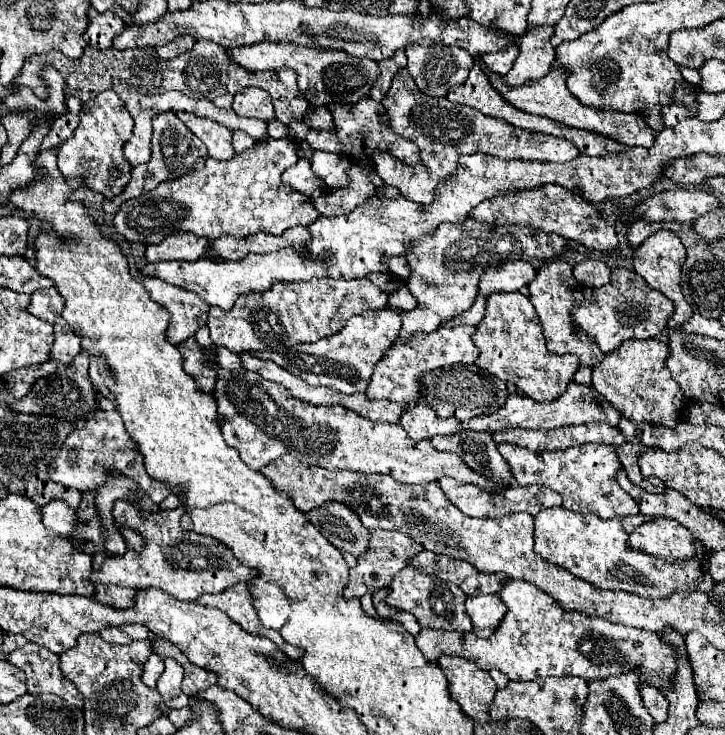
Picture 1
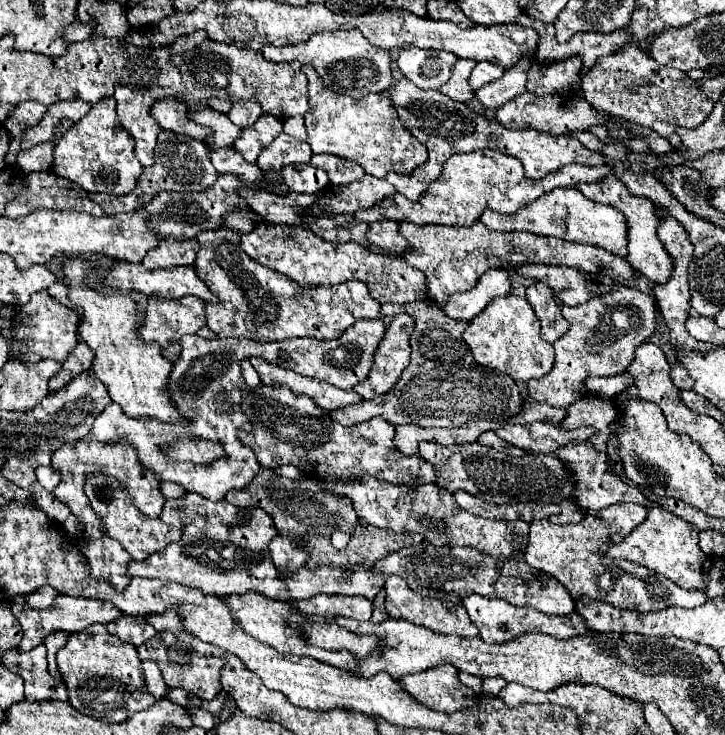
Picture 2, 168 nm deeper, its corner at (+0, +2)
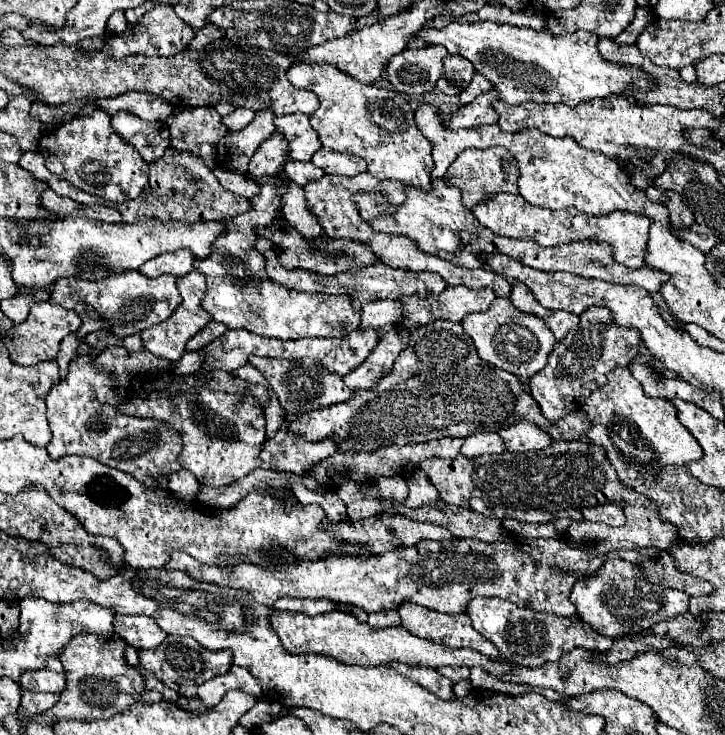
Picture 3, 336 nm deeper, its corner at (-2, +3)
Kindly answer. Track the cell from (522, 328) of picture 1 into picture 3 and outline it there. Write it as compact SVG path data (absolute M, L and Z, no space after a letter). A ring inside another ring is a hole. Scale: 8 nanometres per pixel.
M497 297L483 313L471 313L463 319L463 331L473 339L477 353L493 367L505 369L519 379L529 379L547 365L547 357L557 339L547 323L531 313L521 313L511 305L511 299Z

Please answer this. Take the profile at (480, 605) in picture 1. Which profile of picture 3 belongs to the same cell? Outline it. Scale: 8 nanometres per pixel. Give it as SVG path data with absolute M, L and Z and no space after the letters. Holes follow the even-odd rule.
M477 597L469 603L467 615L473 619L473 627L487 637L503 657L511 659L517 665L539 667L545 661L559 661L561 653L571 651L573 647L585 647L605 653L611 649L613 639L599 637L591 629L591 625L583 625L581 617L559 617L551 613L535 613L525 607L517 607L505 599L491 599L491 597Z

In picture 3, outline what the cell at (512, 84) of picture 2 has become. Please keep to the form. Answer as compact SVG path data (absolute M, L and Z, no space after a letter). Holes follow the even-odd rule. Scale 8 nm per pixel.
M491 89L491 91L483 93L483 95L479 95L469 105L463 105L451 117L451 121L447 121L445 125L451 127L451 129L461 129L461 127L477 127L477 125L497 123L497 113L493 109L495 101L499 101L499 95L495 93L495 89Z

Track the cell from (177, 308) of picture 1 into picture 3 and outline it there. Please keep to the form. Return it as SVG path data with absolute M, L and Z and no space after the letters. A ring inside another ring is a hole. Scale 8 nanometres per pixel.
M196 269L192 270L184 277L178 278L177 288L182 296L182 303L179 305L179 309L175 309L173 315L169 317L169 323L153 325L153 327L147 327L139 333L141 339L143 339L143 347L147 351L151 351L153 355L159 355L163 359L169 359L171 363L181 359L181 355L185 353L185 343L211 321L211 315L202 306L206 291L206 279L203 274Z

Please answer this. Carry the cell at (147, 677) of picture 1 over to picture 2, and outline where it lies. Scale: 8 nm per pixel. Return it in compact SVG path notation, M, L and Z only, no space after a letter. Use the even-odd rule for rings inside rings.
M143 662L143 670L145 670L145 684L149 694L153 694L157 700L165 698L165 692L169 690L161 678L161 670L155 662Z

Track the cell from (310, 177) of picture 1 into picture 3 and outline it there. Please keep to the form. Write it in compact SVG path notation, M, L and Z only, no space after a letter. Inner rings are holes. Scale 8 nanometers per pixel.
M289 161L285 165L285 175L291 181L295 181L297 185L307 185L311 181L321 179L325 173L323 173L323 169L315 167L311 161L307 161L307 163L303 163L303 161Z

